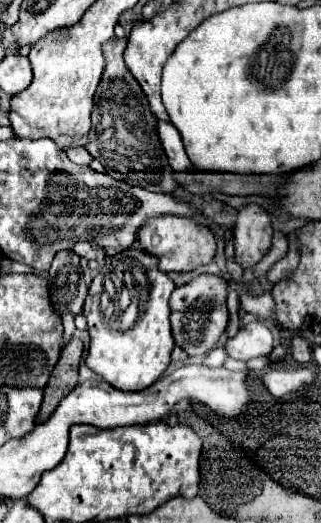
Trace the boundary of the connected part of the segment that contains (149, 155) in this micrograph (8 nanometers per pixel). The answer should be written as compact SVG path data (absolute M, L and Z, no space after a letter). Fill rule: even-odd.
M111 39L103 45L103 53L107 59L107 67L103 79L95 93L93 113L91 113L91 133L87 141L87 151L101 161L105 171L119 181L127 181L129 185L139 185L143 189L173 193L179 183L173 177L173 169L167 165L167 155L157 135L157 117L149 109L149 101L141 91L137 79L131 75L123 59L127 39Z

